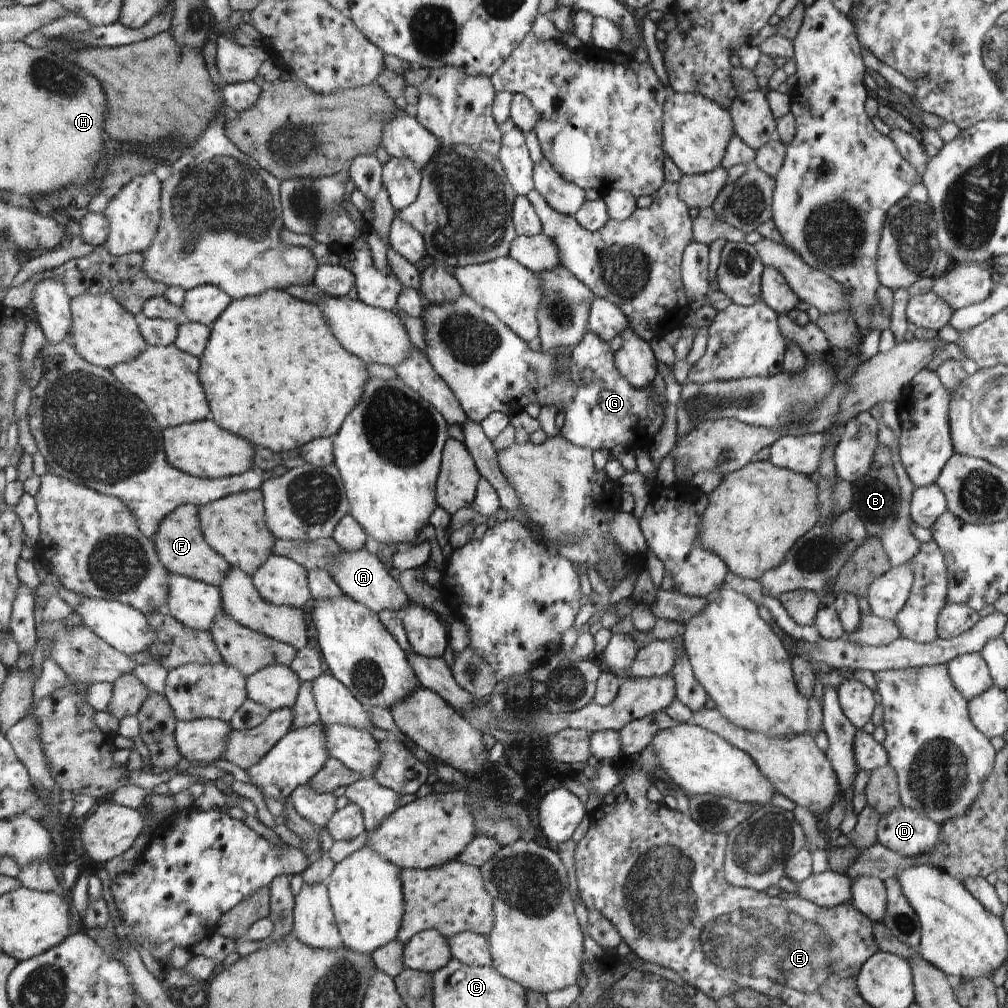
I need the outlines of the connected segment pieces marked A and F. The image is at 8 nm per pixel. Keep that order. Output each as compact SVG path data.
M341 548L341 560L337 569L333 571L332 578L341 588L344 595L354 599L356 602L367 605L372 612L378 614L380 611L398 612L408 605L408 598L400 584L394 577L386 572L386 567L380 564L376 554L368 553L366 549L360 551L344 551Z
M198 505L178 507L170 517L166 517L167 520L160 527L160 532L154 541L160 558L172 574L184 575L219 587L228 574L230 566L226 559L220 556L207 541L200 513L201 508Z

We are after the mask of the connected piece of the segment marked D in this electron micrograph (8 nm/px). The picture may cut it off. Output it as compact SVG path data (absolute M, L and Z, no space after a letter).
M900 808L880 817L877 842L903 857L924 856L936 846L940 827L936 821L920 815L911 808Z

